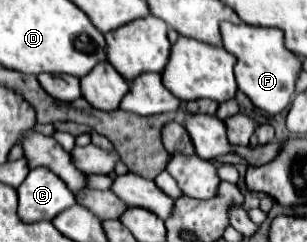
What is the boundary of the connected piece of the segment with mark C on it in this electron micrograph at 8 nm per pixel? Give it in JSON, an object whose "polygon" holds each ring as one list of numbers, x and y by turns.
{"polygon":[[45,167,31,169,27,179,17,187,19,193,19,219,23,223,53,221,65,209,77,205,75,195,65,183,45,171]]}

